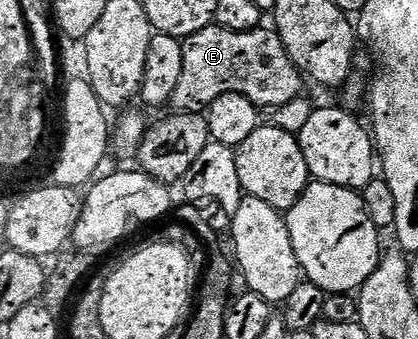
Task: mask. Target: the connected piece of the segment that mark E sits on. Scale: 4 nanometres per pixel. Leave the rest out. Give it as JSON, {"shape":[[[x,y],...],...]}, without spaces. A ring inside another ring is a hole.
{"shape":[[[213,23],[183,38],[182,75],[178,78],[178,87],[174,87],[171,108],[181,113],[203,114],[214,99],[231,93],[250,99],[250,103],[264,111],[290,104],[303,91],[306,81],[290,59],[280,34],[268,29],[230,31]]]}

